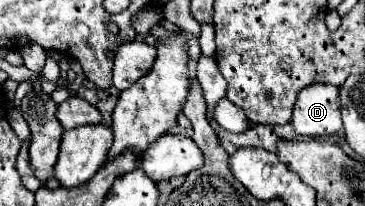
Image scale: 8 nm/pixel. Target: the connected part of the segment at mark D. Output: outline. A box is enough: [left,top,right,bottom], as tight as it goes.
[292,84,342,136]

